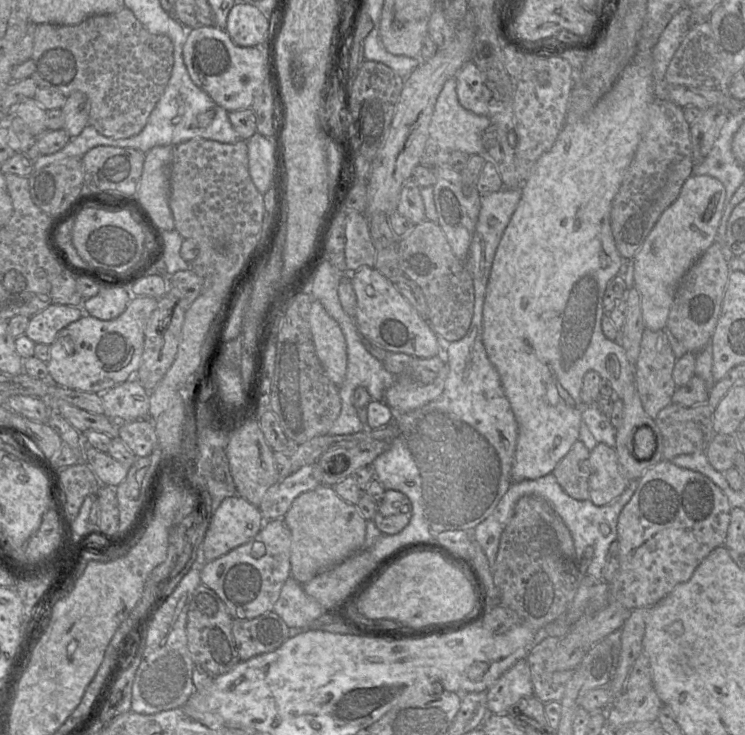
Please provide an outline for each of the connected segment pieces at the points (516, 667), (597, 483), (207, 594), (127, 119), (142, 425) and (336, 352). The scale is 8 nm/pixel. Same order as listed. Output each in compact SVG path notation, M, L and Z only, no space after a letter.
M526 658L517 661L507 670L487 691L487 705L491 714L506 714L511 705L521 698L533 696L533 686L530 680L530 669Z
M597 443L589 454L589 499L604 506L619 497L629 482L618 461L614 448Z
M200 584L194 591L187 613L187 645L195 665L201 665L213 676L228 673L241 662L232 635L233 618L220 597Z
M123 8L113 14L91 16L77 25L38 24L33 26L33 35L34 43L31 60L34 61L36 69L30 78L35 81L39 88L57 90L67 98L74 92L84 93L90 101L89 124L105 137L125 139L135 136L143 130L171 77L174 65L174 47L168 36L151 34L128 8Z
M153 420L127 421L119 426L118 436L136 457L145 457L158 446Z
M314 299L310 306L309 323L316 354L329 379L337 386L344 382L347 369L347 345L335 319Z

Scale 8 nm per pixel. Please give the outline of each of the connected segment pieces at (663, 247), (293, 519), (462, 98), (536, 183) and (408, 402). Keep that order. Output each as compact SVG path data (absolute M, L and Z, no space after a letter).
M691 175L678 198L662 213L633 259L634 287L640 294L645 328L664 330L681 279L715 242L725 208L723 184L708 175Z
M319 485L300 494L284 516L291 533L291 576L305 584L364 548L367 521L356 505L342 500L333 486Z
M472 61L459 70L456 77L456 92L461 106L479 116L489 116L488 102L501 99L501 92L491 92L482 80L482 74Z
M637 51L609 91L588 113L572 123L565 122L554 145L537 160L529 177L522 184L520 201L496 249L483 304L482 341L490 362L499 374L505 396L518 424L518 438L511 470L512 482L534 480L552 473L556 465L579 439L581 413L584 407L581 402L581 389L584 376L588 371L595 371L601 378L608 380L616 398L621 401L630 399L636 392L635 366L628 361L623 347L607 339L602 331L602 318L606 314L603 296L608 283L617 275L623 260L612 234L610 212L612 201L621 186L647 123L649 107L655 99L652 71L652 51Z
M445 363L437 377L426 385L402 385L395 381L385 391L384 402L393 412L404 414L414 411L441 395L448 373L449 366Z

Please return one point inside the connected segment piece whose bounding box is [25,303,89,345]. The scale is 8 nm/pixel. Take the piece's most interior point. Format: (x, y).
(43, 327)

